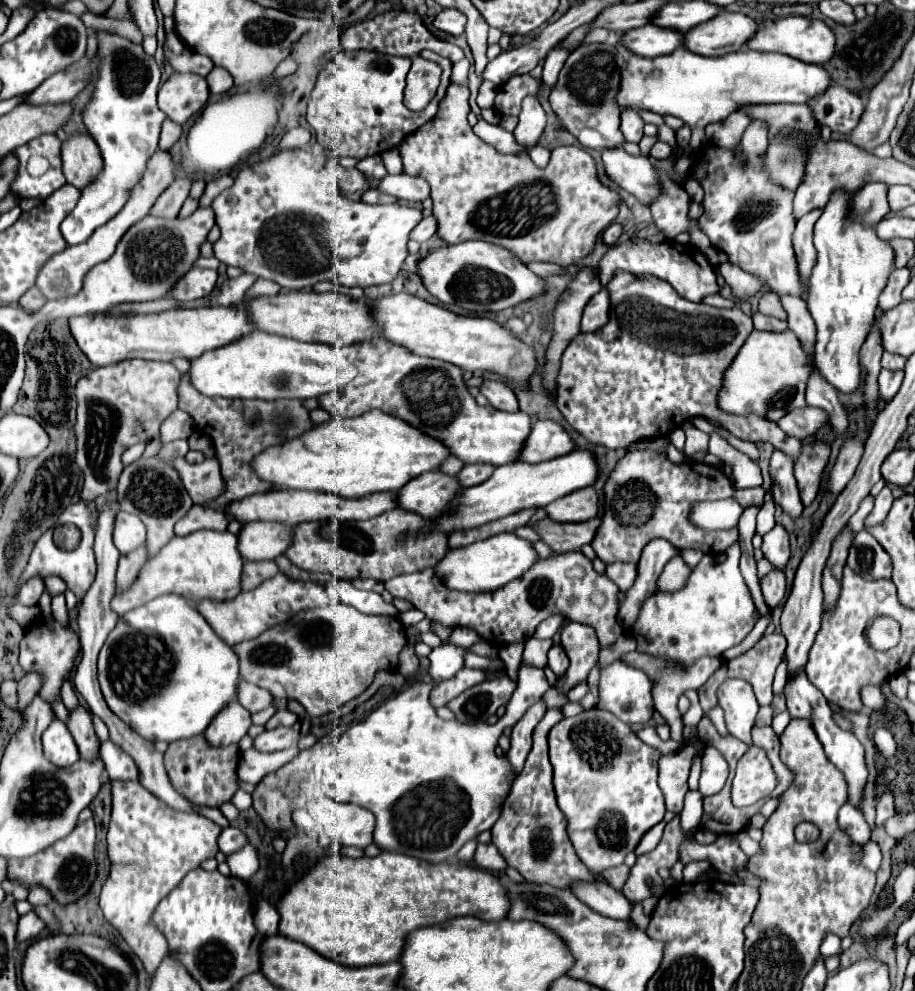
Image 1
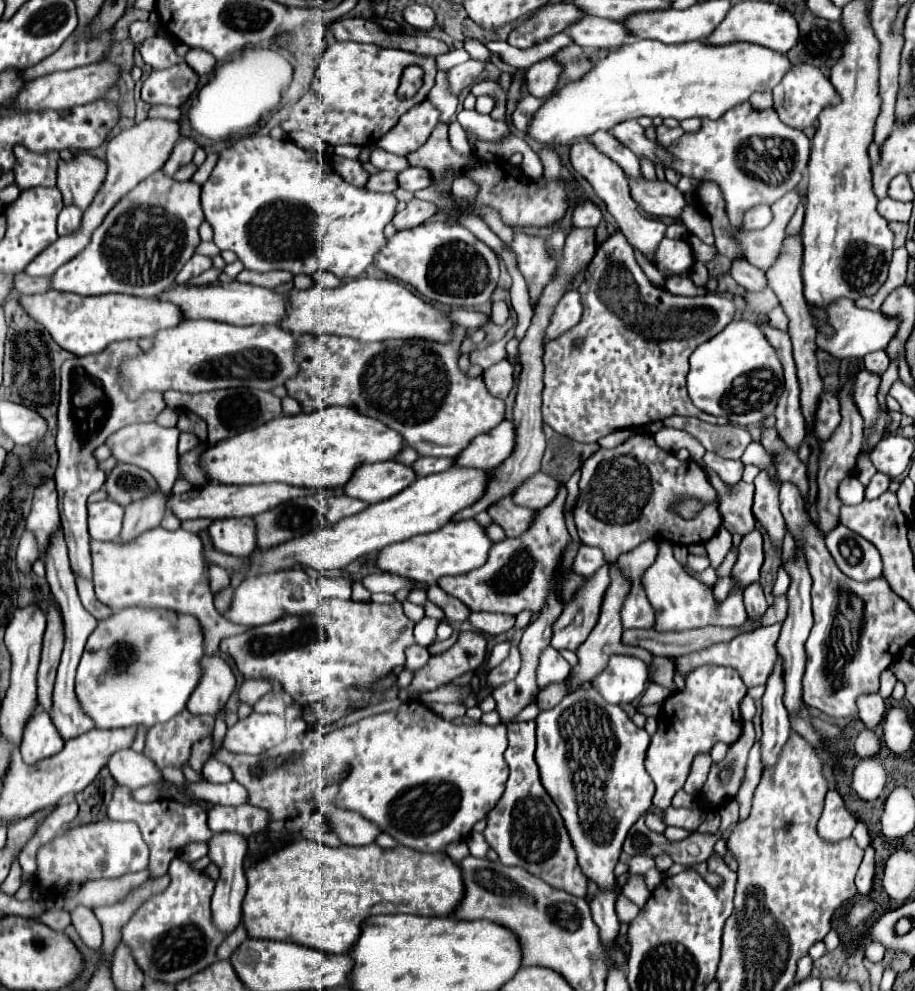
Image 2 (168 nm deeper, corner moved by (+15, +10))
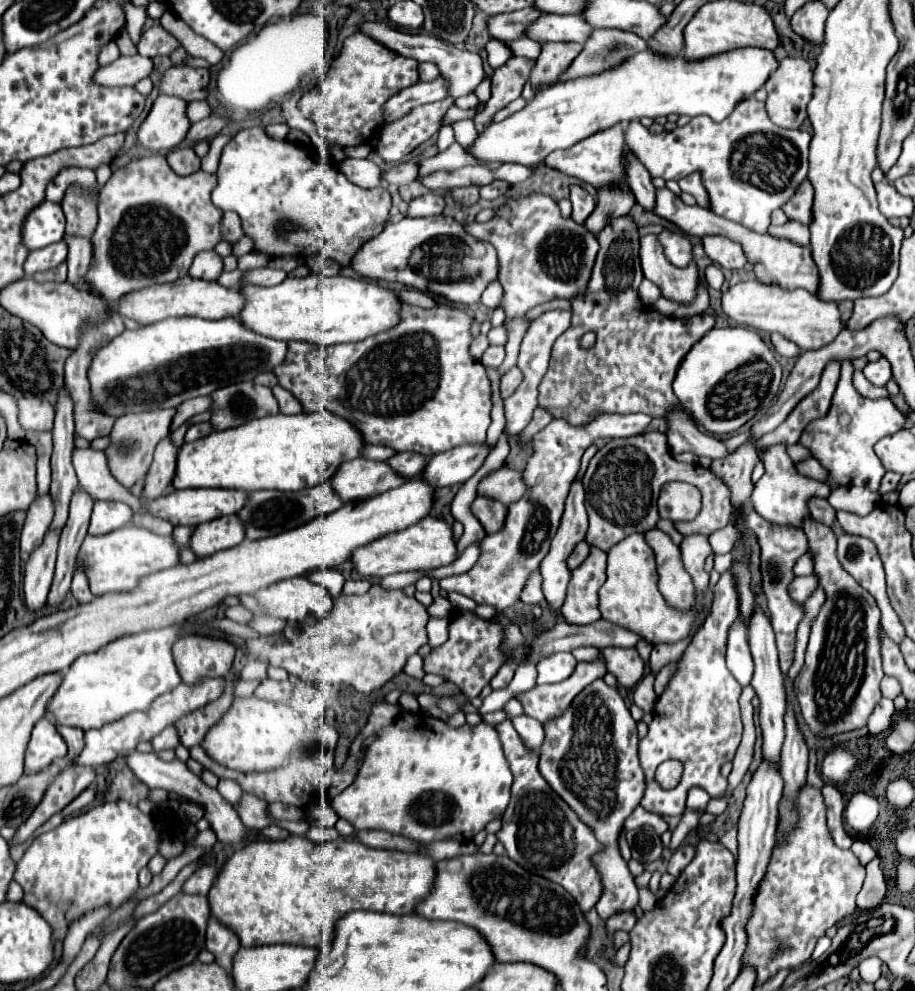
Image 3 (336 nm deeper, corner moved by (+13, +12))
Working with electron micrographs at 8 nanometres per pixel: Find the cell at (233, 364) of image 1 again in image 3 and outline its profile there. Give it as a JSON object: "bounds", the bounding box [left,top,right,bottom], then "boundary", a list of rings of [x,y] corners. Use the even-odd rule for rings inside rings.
{"bounds":[89,317,287,417],"boundary":[[[177,317],[147,325],[137,331],[125,331],[115,337],[109,345],[95,353],[93,365],[89,369],[91,395],[93,401],[109,415],[121,417],[137,411],[151,411],[157,407],[177,407],[187,399],[209,395],[223,385],[233,385],[241,381],[253,381],[259,373],[273,371],[283,363],[287,353],[287,343],[259,335],[247,329],[239,319],[227,317],[219,321],[207,321],[199,317]]]}

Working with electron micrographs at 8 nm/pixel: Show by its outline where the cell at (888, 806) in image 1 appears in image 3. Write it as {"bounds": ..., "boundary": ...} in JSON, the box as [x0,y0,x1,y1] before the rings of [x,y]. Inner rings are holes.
{"bounds":[851,841,877,865],"boundary":[[[855,841],[853,847],[851,847],[851,851],[857,855],[857,859],[861,861],[861,865],[867,865],[871,859],[877,857],[875,849],[867,841]]]}

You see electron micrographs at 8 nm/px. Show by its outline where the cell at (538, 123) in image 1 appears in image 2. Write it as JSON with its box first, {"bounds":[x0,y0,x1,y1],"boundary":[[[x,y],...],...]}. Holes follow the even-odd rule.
{"bounds":[527,57,561,99],"boundary":[[[555,57],[537,61],[527,69],[529,93],[537,99],[547,99],[559,83],[559,75],[561,75],[561,63]]]}

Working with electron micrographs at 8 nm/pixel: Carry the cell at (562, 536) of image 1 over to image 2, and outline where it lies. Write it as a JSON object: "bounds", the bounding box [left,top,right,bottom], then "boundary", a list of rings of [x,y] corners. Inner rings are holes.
{"bounds":[487,497,535,537],"boundary":[[[509,497],[493,503],[493,507],[489,507],[487,513],[493,519],[493,523],[497,523],[505,531],[507,537],[521,535],[521,531],[525,531],[525,527],[529,527],[529,521],[535,515],[533,509],[517,507],[515,503],[511,503]]]}

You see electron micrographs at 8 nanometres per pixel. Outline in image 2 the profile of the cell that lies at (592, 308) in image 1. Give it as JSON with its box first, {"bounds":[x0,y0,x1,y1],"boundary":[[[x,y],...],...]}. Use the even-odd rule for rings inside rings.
{"bounds":[543,291,581,345],"boundary":[[[569,291],[569,293],[565,293],[561,297],[561,301],[553,309],[549,325],[545,329],[543,345],[547,345],[549,341],[557,339],[565,331],[569,331],[579,319],[581,319],[581,301],[577,299],[577,291]]]}

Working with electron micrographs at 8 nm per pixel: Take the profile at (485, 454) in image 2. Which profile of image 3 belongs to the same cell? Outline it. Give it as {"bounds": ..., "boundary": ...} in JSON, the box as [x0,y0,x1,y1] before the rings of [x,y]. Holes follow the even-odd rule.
{"bounds":[421,441,493,487],"boundary":[[[479,441],[475,445],[459,445],[447,453],[437,453],[429,459],[421,479],[435,487],[449,487],[455,483],[463,485],[483,467],[491,449],[493,447],[485,441]]]}

